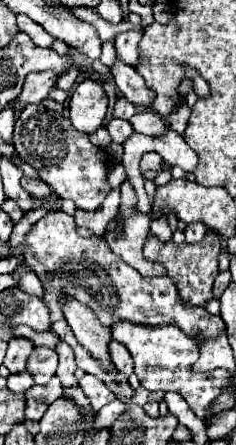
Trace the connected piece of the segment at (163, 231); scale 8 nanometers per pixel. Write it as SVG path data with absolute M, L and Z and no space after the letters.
M159 217L159 219L151 221L151 233L153 233L161 243L171 241L171 235L173 235L173 231L169 229L169 225L167 225L167 219L165 219L165 217Z

